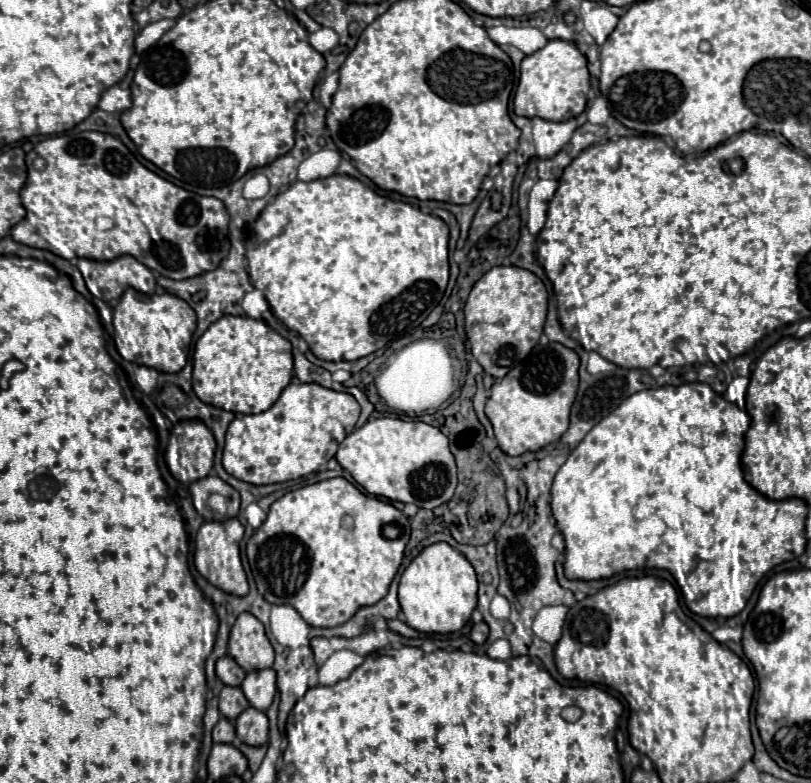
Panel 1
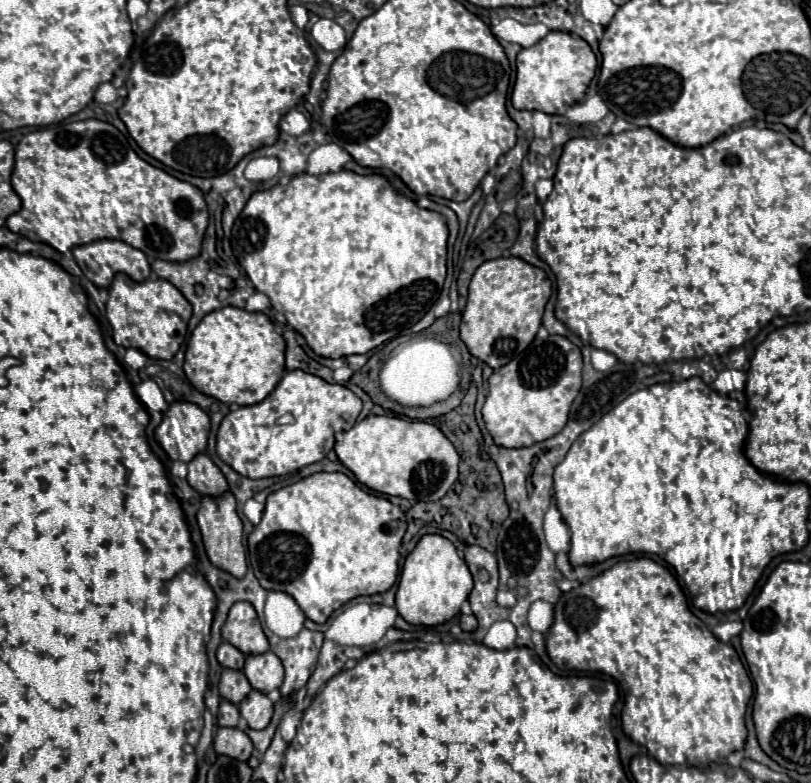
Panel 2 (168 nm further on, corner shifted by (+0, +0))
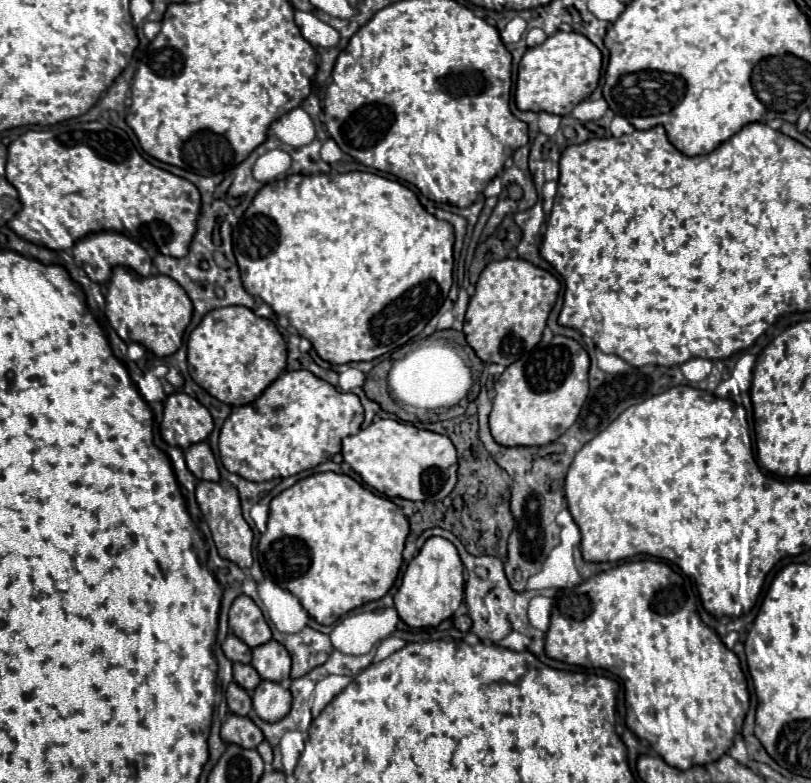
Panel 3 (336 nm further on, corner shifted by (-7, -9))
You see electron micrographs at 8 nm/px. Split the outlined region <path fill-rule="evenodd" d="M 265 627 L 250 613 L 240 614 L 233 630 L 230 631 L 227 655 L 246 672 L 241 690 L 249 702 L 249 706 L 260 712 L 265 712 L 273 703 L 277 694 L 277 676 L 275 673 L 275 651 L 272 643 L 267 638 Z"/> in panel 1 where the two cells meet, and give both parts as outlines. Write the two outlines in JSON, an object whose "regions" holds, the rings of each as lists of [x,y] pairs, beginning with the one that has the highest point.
{"regions":[[[[240,614],[230,631],[227,655],[246,673],[274,668],[275,651],[267,635],[254,615]]],[[[274,668],[247,672],[241,684],[241,690],[249,702],[249,706],[265,712],[273,703],[277,694],[277,676]]]]}

